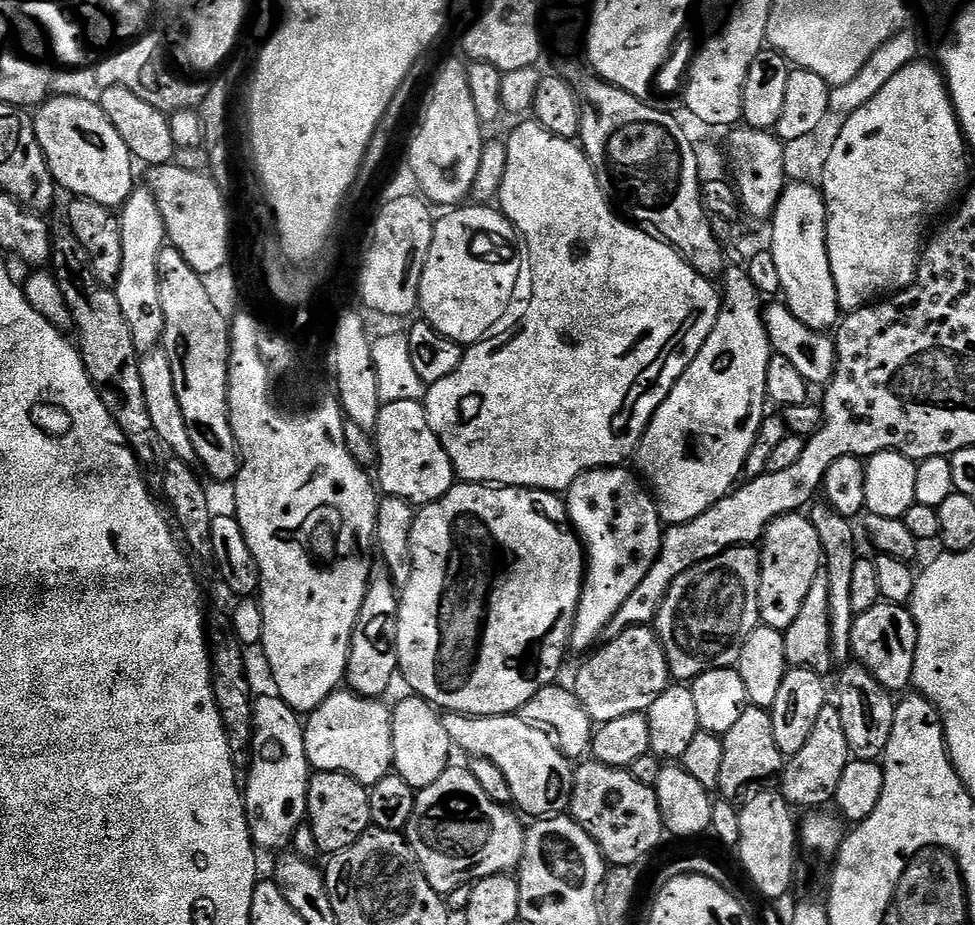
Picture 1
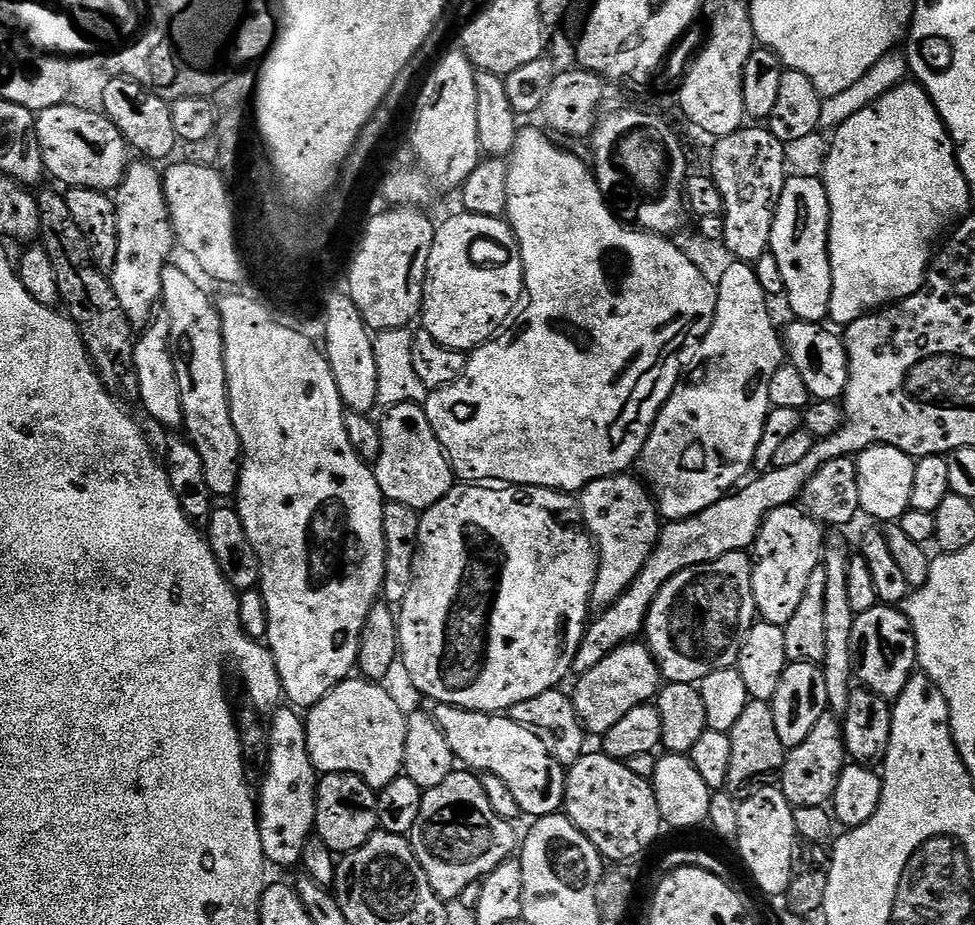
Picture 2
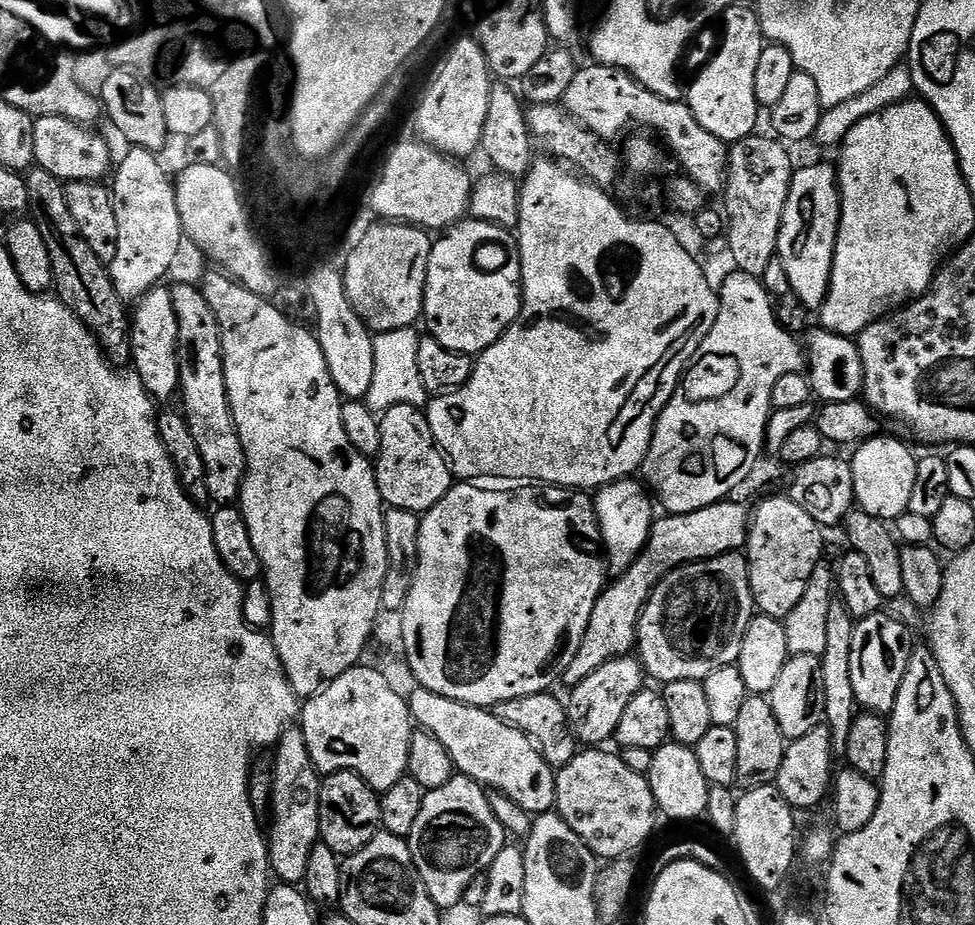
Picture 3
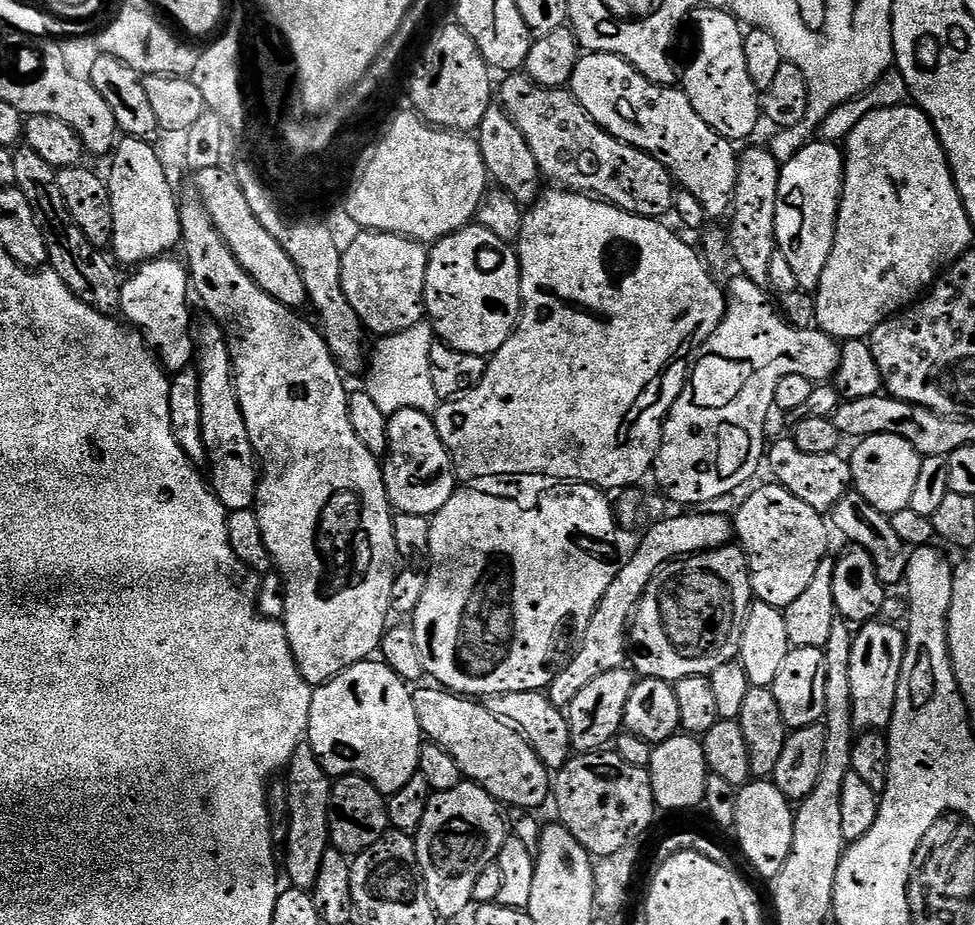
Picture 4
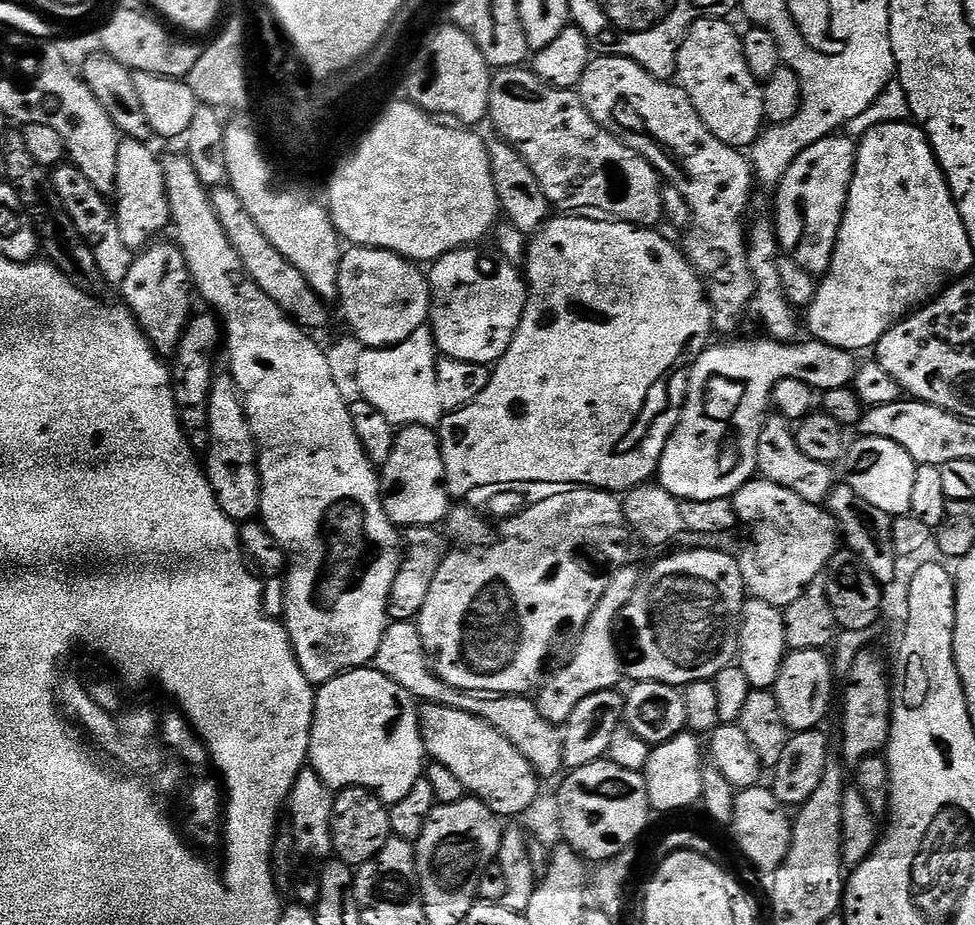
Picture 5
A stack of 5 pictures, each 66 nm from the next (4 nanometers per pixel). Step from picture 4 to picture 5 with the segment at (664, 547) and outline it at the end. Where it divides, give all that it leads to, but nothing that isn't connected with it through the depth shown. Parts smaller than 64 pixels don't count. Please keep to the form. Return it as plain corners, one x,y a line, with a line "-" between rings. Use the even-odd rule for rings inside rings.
625,566
619,568
612,576
610,586
606,586
606,594
602,594
602,598
598,602
598,606
594,610
594,614
590,614
590,622
578,633
580,640
576,644
576,657
561,670
556,676
556,685
553,686
552,692
556,696
565,696
568,702
577,704
582,702
582,698
590,698
590,694
598,694
599,692
610,692
617,687
616,683
619,682
620,676
625,675
626,668
622,663
622,652
616,649
616,636
612,631
617,631
618,621
620,620
620,612
630,602
630,598
634,594
637,584
642,579
641,573
636,573
632,566

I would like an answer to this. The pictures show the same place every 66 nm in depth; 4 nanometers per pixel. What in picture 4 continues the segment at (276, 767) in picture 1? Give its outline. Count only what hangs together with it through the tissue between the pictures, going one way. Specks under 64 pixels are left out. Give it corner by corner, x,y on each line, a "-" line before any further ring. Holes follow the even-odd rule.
307,742
300,744
286,769
289,796
289,838
282,848
287,883
293,888
311,893
318,882
318,869
322,854
330,846
328,839
328,807
332,797
333,781
318,762
314,750

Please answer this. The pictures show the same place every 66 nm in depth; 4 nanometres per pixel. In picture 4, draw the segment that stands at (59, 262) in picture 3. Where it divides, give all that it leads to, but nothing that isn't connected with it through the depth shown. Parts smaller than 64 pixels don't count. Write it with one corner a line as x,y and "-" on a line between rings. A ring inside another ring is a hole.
20,146
15,149
14,185
22,194
26,194
26,202
30,202
30,210
34,210
38,230
42,230
42,238
46,238
51,271
56,272
65,286
95,312
119,313
122,276
116,273
117,265
101,249
95,248
70,218
66,202
62,198
62,190
58,190
56,174
57,169
49,166
38,154
34,154
32,148

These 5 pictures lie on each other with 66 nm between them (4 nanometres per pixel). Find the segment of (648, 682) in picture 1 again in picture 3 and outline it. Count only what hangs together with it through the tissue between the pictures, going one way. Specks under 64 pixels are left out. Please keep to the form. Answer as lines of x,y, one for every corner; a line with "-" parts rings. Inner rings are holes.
635,655
619,656
617,660
598,666
590,678
583,680
578,687
571,689
566,696
568,721
572,724
572,733
584,746
604,746
613,739
618,730
626,706
634,701
636,695
646,688
646,673
643,664

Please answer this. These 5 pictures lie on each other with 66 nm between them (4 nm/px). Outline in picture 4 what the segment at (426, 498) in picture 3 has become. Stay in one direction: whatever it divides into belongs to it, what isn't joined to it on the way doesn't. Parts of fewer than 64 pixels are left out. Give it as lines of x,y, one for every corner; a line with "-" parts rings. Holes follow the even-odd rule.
400,410
388,417
388,455
383,457
382,467
388,503
397,513
431,518
458,490
452,455
438,434
435,419
427,412

